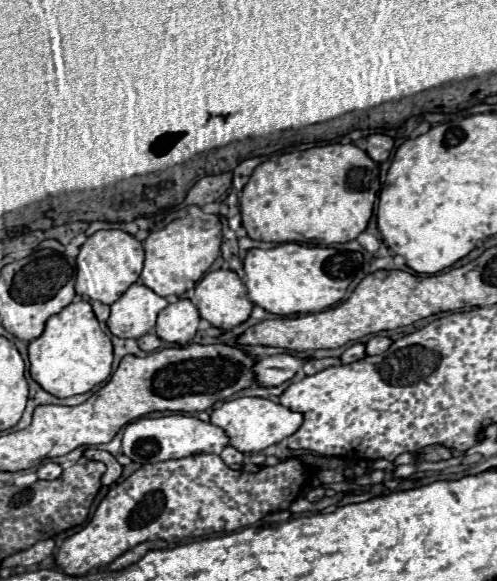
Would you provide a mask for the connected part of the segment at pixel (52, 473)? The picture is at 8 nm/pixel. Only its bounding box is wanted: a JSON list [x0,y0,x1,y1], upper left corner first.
[37,461,61,479]

